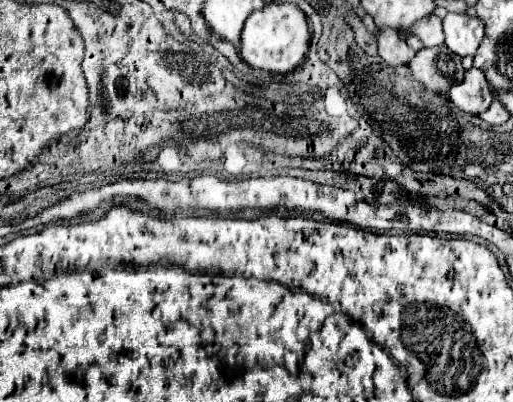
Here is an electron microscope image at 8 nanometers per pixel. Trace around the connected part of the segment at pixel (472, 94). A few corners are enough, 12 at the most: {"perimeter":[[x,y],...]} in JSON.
{"perimeter":[[475,66],[449,88],[459,110],[479,114],[493,102],[485,74]]}

